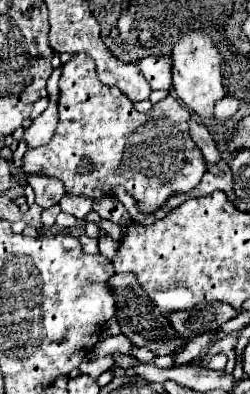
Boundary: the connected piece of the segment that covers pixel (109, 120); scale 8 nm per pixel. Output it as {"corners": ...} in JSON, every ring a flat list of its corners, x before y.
{"corners":[[78,53,68,63,64,63,58,95,60,119,56,133,50,143,36,149,28,147,22,157,24,173,56,177,64,183,68,195,82,195,92,201,110,197,116,189,124,189,128,195,134,197,136,207,142,215,152,215,172,195,188,193,200,183,202,175,206,173,204,155,200,153,198,145,192,141,188,131,190,111,178,99,168,95,166,99,154,103,148,113,140,113,130,107,132,101,120,89,100,83,96,75,96,65,86,53]]}

